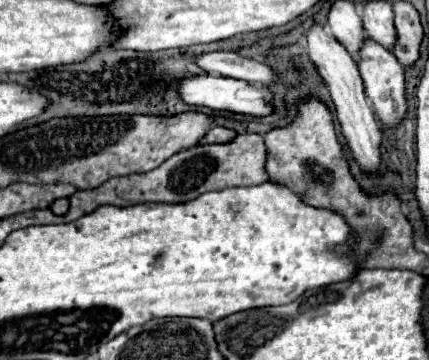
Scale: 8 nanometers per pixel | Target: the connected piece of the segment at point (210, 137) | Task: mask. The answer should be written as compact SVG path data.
M216 126L216 128L210 128L206 134L204 134L204 138L198 142L198 144L214 144L214 142L228 142L228 140L232 140L236 134L232 132L232 130L228 130L228 128L220 128L220 126Z

